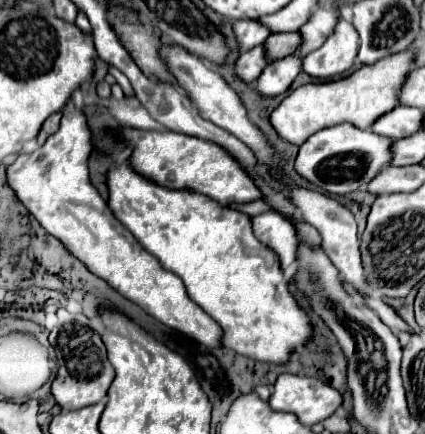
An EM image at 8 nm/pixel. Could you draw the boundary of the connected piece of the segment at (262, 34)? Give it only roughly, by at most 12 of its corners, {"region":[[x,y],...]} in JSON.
{"region":[[238,20],[234,32],[244,50],[264,44],[270,30],[258,20]]}

